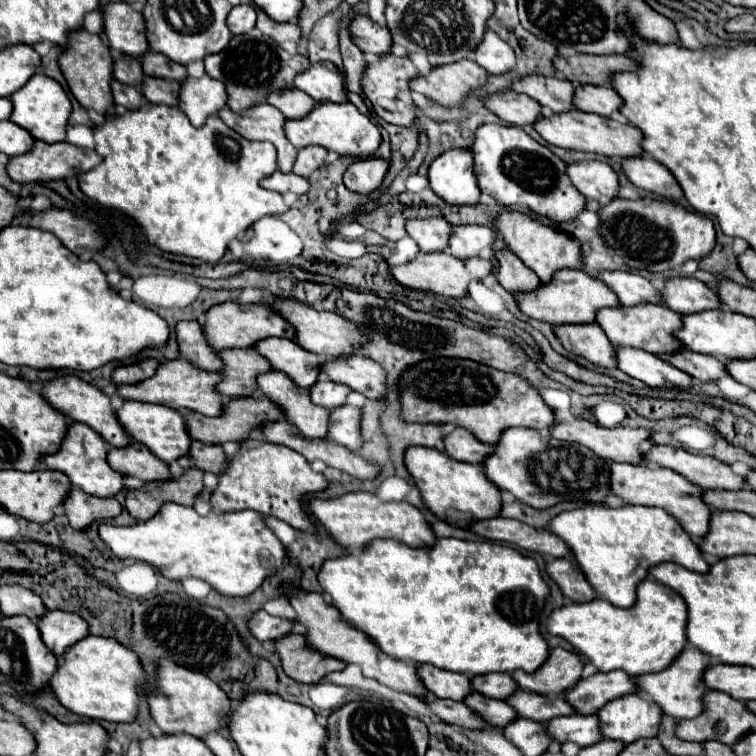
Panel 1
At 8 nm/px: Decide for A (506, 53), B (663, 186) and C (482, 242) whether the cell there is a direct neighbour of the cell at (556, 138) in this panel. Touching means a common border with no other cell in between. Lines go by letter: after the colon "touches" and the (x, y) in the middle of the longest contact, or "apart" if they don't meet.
A: apart
B: touches (632, 156)
C: apart

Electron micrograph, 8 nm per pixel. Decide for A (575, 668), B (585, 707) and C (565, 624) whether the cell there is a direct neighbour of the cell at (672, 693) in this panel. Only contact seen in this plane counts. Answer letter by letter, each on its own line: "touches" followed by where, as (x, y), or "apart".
A: apart
B: touches (635, 684)
C: touches (663, 669)

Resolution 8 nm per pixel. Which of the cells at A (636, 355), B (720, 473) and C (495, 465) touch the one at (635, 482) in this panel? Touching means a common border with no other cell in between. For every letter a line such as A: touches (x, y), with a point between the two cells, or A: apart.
A: apart
B: touches (678, 473)
C: touches (610, 478)

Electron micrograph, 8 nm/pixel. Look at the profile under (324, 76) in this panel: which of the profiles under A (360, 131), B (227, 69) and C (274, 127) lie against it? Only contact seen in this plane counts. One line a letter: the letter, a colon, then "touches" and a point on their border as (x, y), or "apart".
A: touches (332, 101)
B: touches (299, 73)
C: apart

